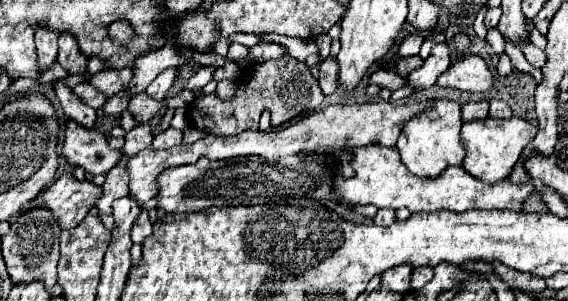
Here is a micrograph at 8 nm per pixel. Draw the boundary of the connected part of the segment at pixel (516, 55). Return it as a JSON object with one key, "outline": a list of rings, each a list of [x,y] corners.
{"outline":[[[508,40],[505,41],[505,53],[509,55],[513,67],[525,73],[529,73],[529,75],[535,79],[536,84],[539,84],[542,79],[541,70],[535,70],[535,68],[525,59],[522,51],[518,49],[518,47],[514,46]]]}

